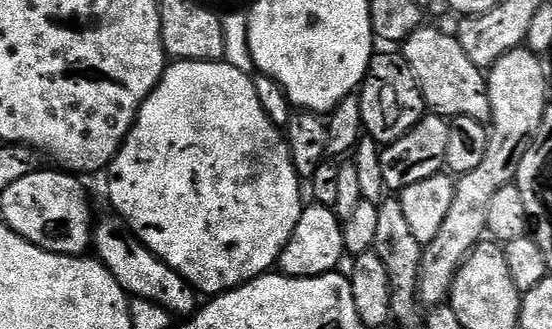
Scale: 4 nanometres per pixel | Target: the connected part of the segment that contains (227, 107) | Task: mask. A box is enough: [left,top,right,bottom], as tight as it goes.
[106,59,304,295]

